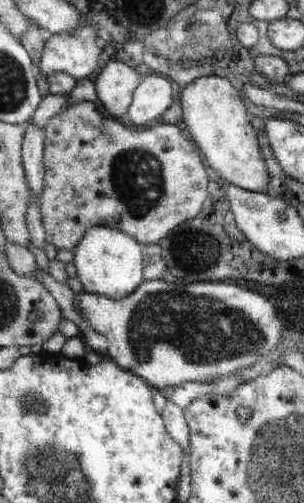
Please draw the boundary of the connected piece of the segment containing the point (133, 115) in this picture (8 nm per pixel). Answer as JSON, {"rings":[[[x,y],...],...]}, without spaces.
{"rings":[[[146,75],[134,90],[127,118],[133,124],[147,124],[168,112],[173,102],[173,88],[167,78]]]}

